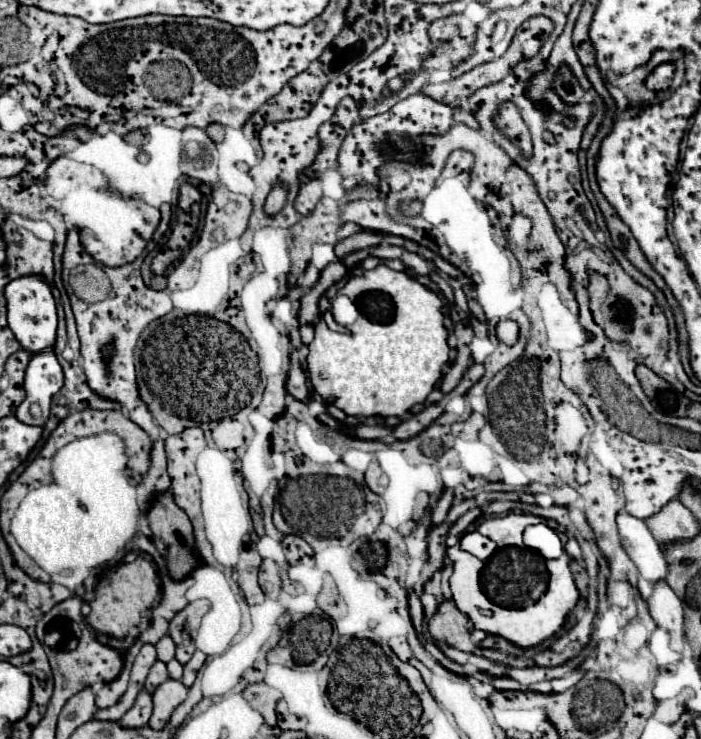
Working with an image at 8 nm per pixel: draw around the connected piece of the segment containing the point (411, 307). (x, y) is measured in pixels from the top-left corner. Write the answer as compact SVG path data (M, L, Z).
M384 264L350 278L344 288L340 288L340 294L348 296L358 306L360 318L348 328L350 334L332 332L325 322L314 326L314 340L310 342L310 352L306 356L312 388L324 400L332 396L334 406L346 416L402 418L414 404L422 404L426 400L436 380L442 376L442 366L448 362L450 348L446 344L448 330L442 322L442 300L406 272L396 272Z

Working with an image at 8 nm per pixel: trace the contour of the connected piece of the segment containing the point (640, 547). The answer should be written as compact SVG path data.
M620 510L616 514L618 534L622 540L622 546L630 560L636 564L640 574L648 582L656 582L660 578L666 578L666 562L660 552L660 546L656 538L652 538L652 532L644 524L644 520L628 514L626 510Z

